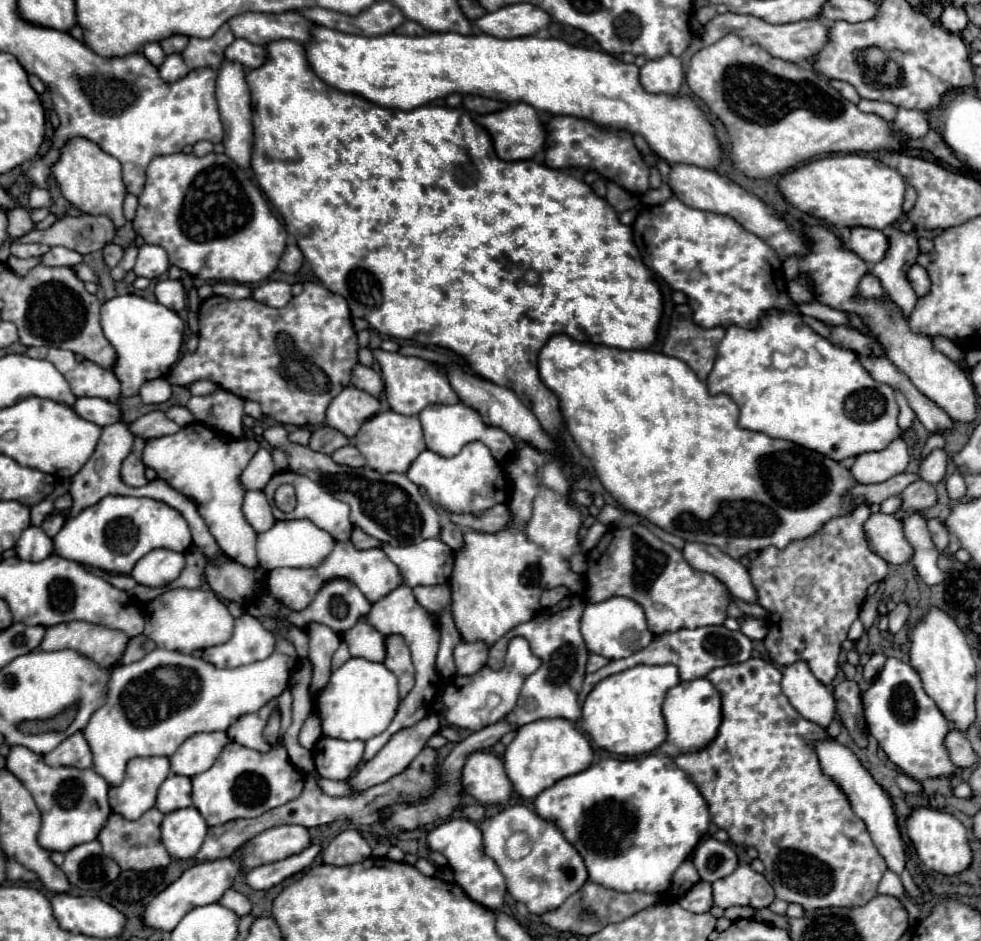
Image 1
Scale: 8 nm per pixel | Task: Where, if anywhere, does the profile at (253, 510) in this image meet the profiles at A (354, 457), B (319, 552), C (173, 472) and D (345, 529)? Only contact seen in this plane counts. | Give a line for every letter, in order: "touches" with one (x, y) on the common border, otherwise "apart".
A: apart
B: touches (268, 528)
C: touches (244, 516)
D: touches (269, 504)

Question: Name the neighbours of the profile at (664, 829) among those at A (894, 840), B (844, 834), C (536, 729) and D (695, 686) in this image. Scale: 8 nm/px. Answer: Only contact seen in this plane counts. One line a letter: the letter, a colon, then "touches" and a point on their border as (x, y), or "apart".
A: apart
B: touches (695, 786)
C: touches (562, 778)
D: touches (665, 754)

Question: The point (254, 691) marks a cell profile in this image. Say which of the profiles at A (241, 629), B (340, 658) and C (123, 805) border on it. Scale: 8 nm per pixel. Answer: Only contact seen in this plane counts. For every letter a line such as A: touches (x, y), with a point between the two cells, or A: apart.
A: touches (252, 662)
B: apart
C: touches (132, 758)

